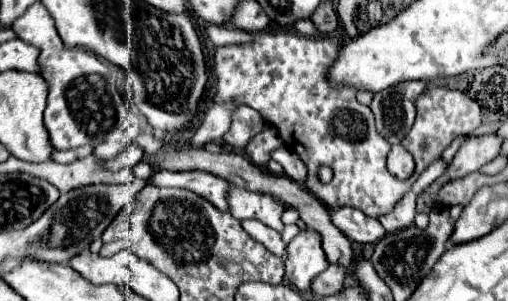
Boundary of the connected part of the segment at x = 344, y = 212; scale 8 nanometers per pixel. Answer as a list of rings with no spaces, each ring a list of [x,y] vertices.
[[[353,207],[333,209],[331,219],[333,219],[333,225],[339,231],[343,231],[343,235],[349,241],[377,243],[381,237],[385,237],[385,229],[377,219],[363,215],[363,211],[357,211]]]

